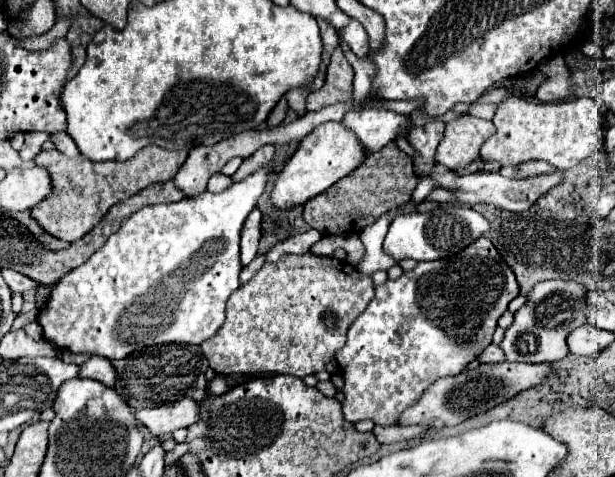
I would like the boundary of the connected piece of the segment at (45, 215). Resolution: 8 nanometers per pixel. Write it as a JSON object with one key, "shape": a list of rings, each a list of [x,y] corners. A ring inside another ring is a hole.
{"shape":[[[148,145],[140,149],[132,159],[116,163],[116,161],[106,161],[106,163],[92,163],[86,157],[78,157],[70,161],[70,157],[62,157],[56,149],[52,151],[42,151],[34,159],[38,167],[48,169],[54,181],[54,191],[56,195],[52,199],[42,201],[38,207],[32,209],[32,217],[54,237],[62,241],[78,241],[86,233],[90,233],[98,221],[114,207],[116,203],[124,201],[126,197],[136,195],[140,189],[152,183],[162,183],[168,179],[174,179],[178,169],[184,165],[188,151],[168,151],[156,145]],[[70,185],[80,187],[80,191],[68,191]]]}

